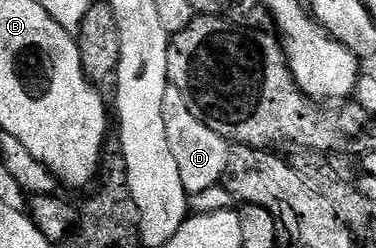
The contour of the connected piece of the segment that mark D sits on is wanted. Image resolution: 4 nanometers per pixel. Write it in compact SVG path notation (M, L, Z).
M168 84L165 99L161 103L161 115L165 119L165 135L169 139L169 151L173 151L173 159L177 162L177 171L181 174L181 183L185 183L185 191L189 195L203 193L218 186L223 179L225 159L229 148L217 131L205 127L197 115L191 113L189 103L185 103L185 95L173 84Z

